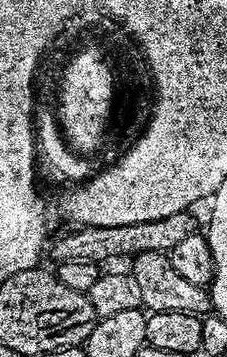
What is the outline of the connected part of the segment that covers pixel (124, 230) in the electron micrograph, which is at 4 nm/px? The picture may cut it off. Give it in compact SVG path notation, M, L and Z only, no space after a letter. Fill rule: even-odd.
M191 210L179 211L170 217L162 217L158 221L146 221L134 225L118 225L117 227L82 227L77 226L76 231L64 235L56 244L51 244L50 255L56 258L57 264L76 263L83 261L85 264L104 263L115 255L128 255L135 257L147 251L172 252L176 245L181 244L186 237L198 231L196 219Z

